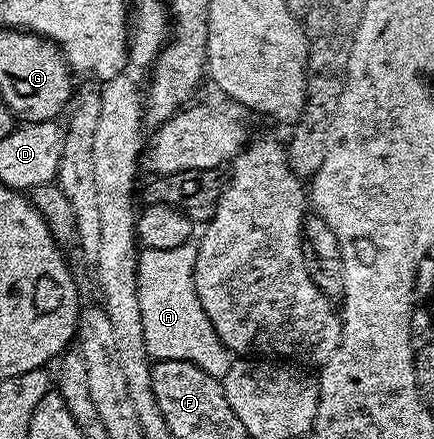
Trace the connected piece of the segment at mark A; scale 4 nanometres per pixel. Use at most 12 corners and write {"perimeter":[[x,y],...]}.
{"perimeter":[[196,244],[139,253],[146,350],[222,378],[230,353],[200,305]]}

